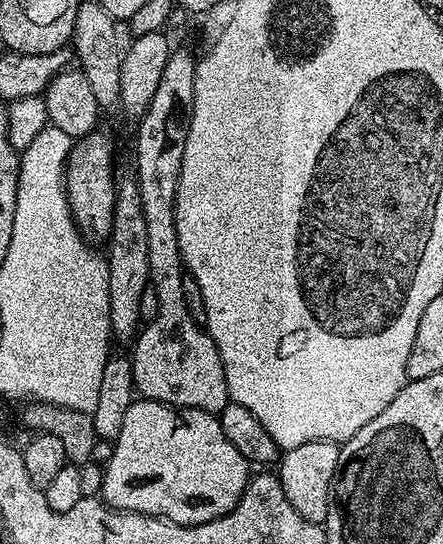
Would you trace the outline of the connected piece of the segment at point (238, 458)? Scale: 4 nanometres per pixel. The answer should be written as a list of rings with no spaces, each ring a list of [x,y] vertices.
[[[135,399],[134,404],[128,406],[128,414],[124,414],[124,426],[120,429],[117,440],[113,441],[112,448],[114,448],[114,453],[111,454],[110,461],[106,464],[106,473],[102,476],[101,499],[109,507],[117,508],[120,512],[139,512],[145,516],[158,516],[160,519],[170,520],[174,524],[203,524],[228,514],[240,502],[246,485],[252,479],[250,461],[244,458],[244,454],[240,454],[240,450],[236,450],[236,446],[232,446],[232,442],[228,442],[228,437],[224,435],[217,415],[195,408],[172,408],[168,404],[161,404],[155,400]]]

